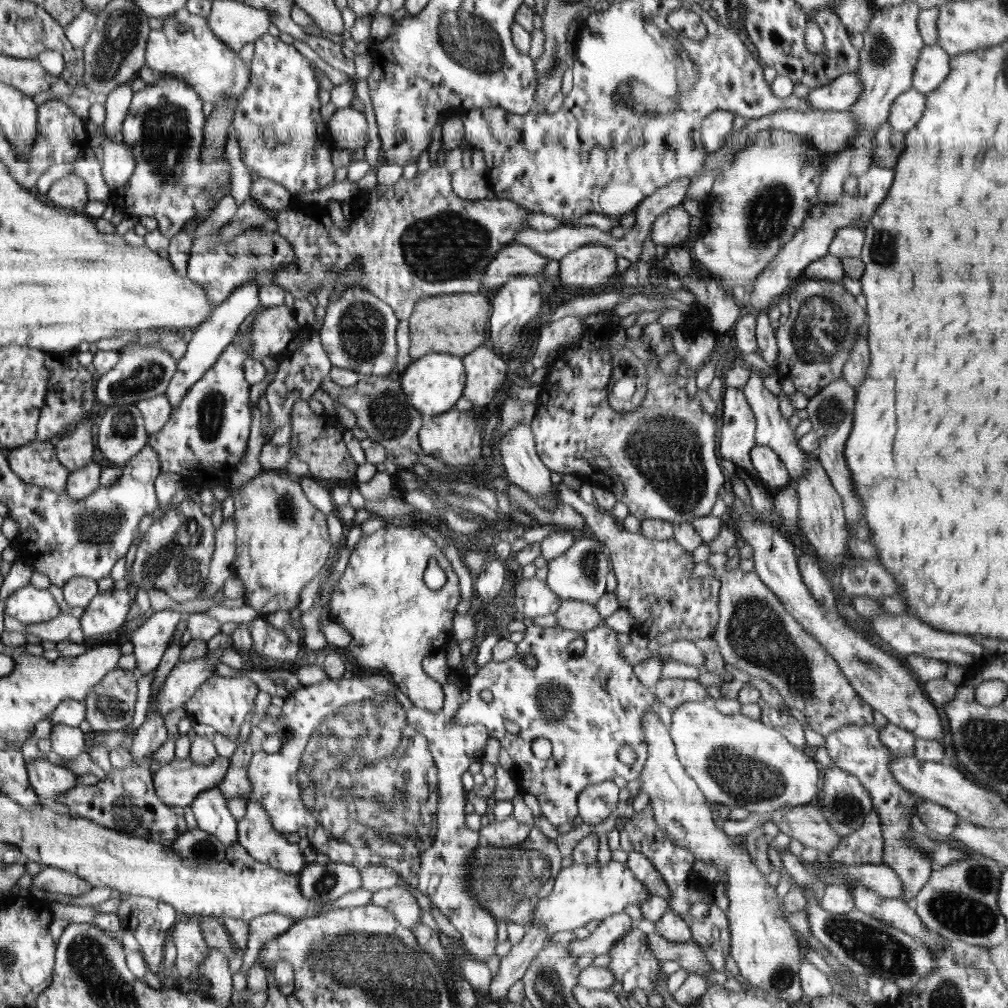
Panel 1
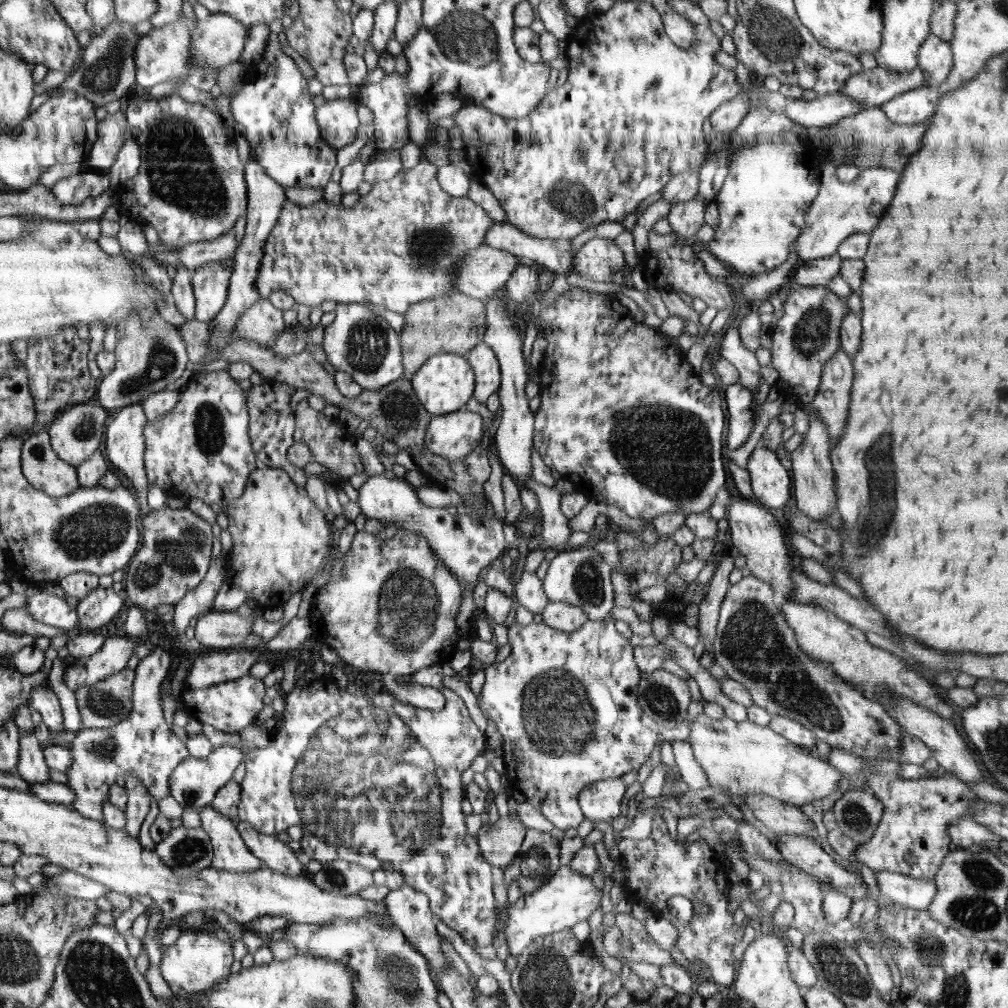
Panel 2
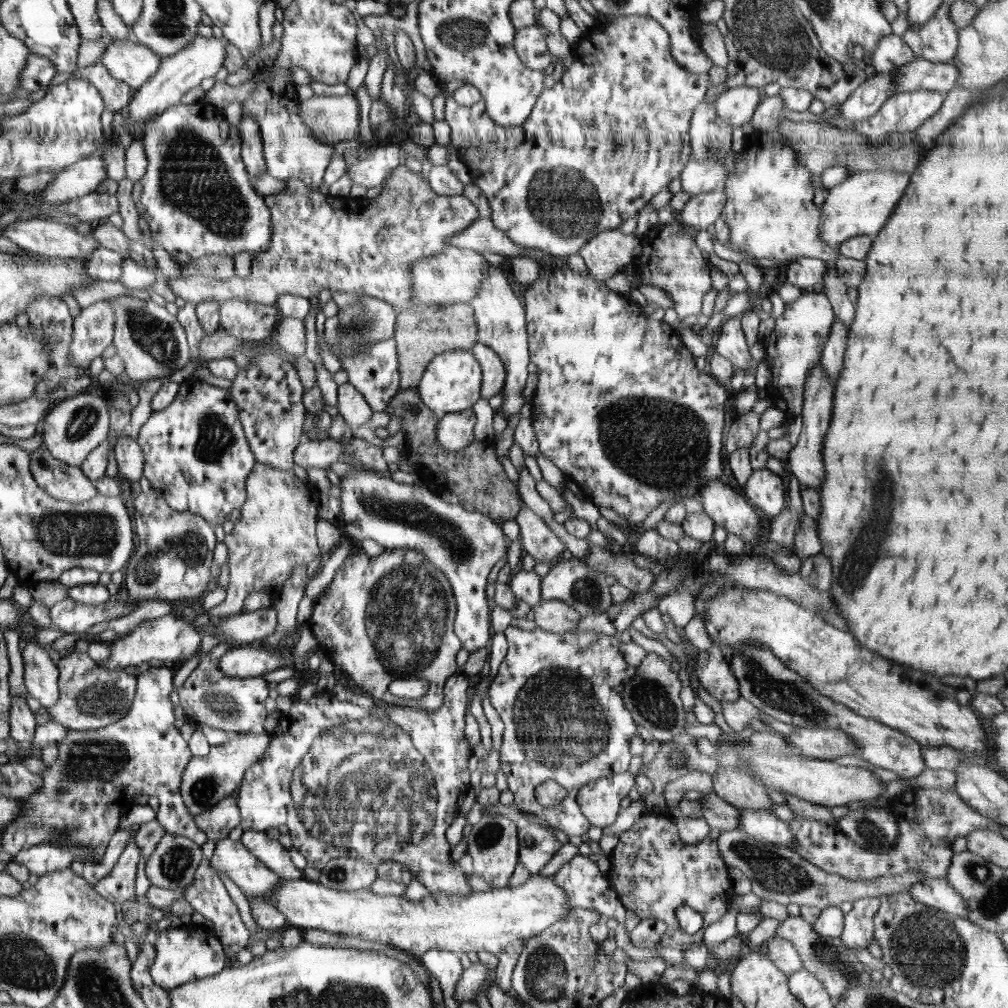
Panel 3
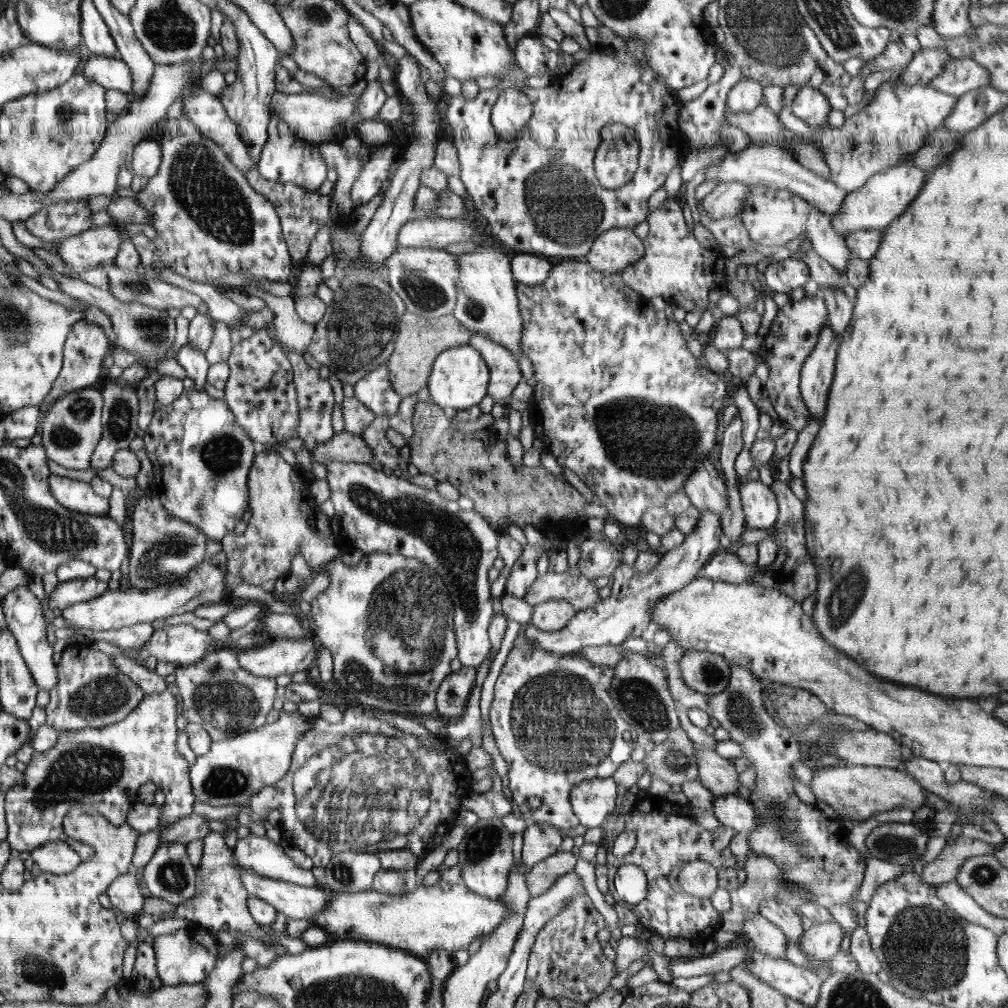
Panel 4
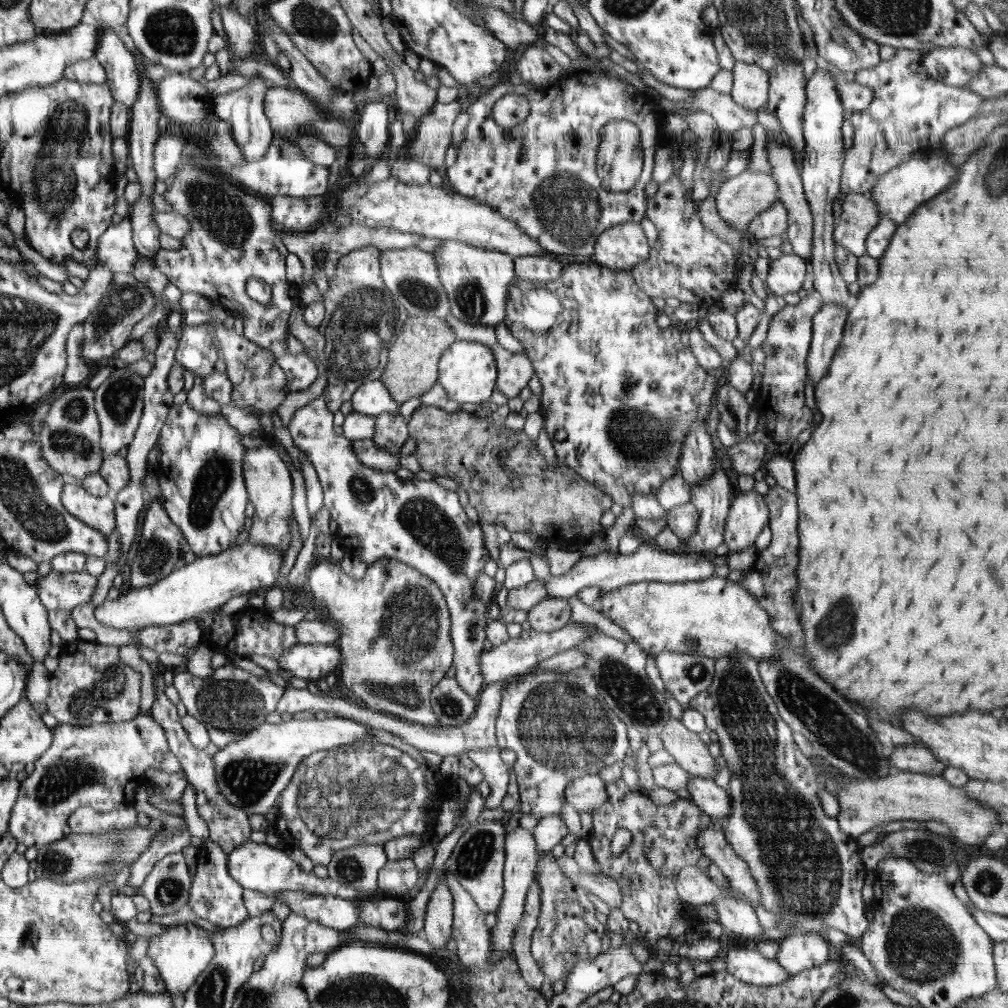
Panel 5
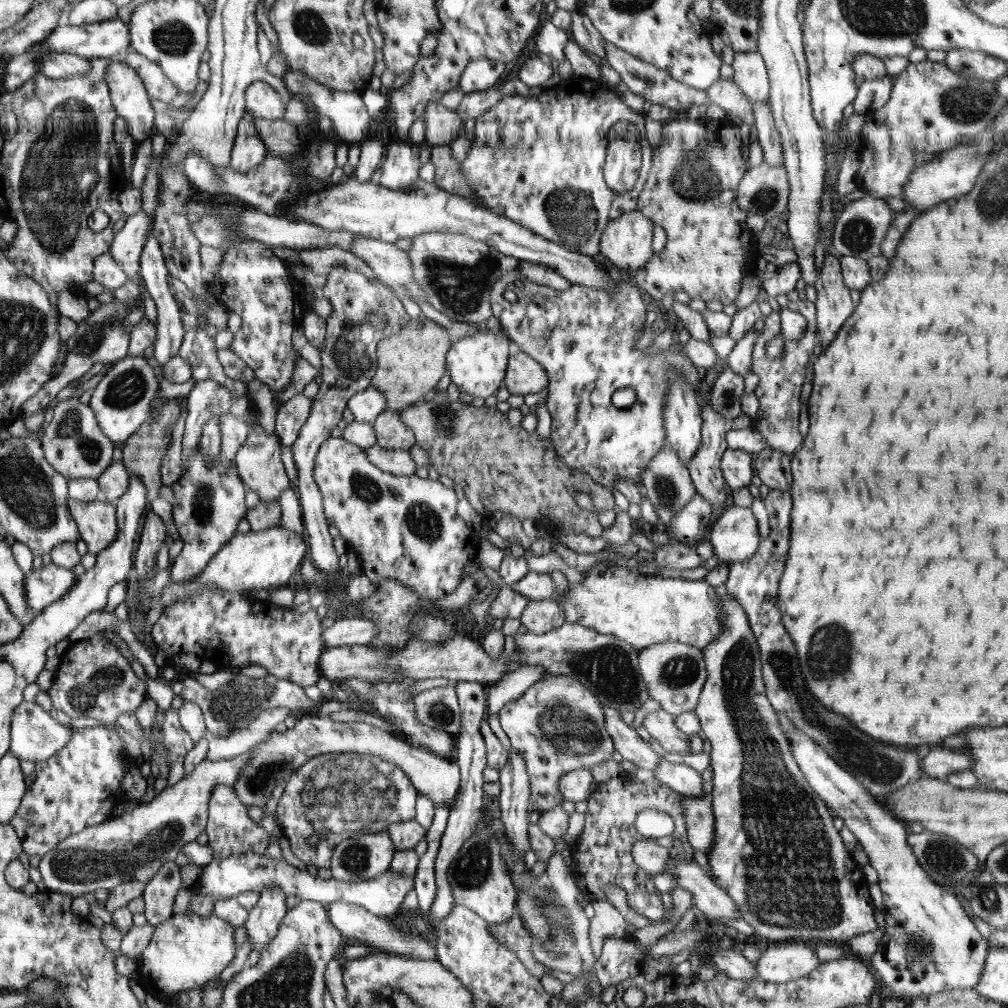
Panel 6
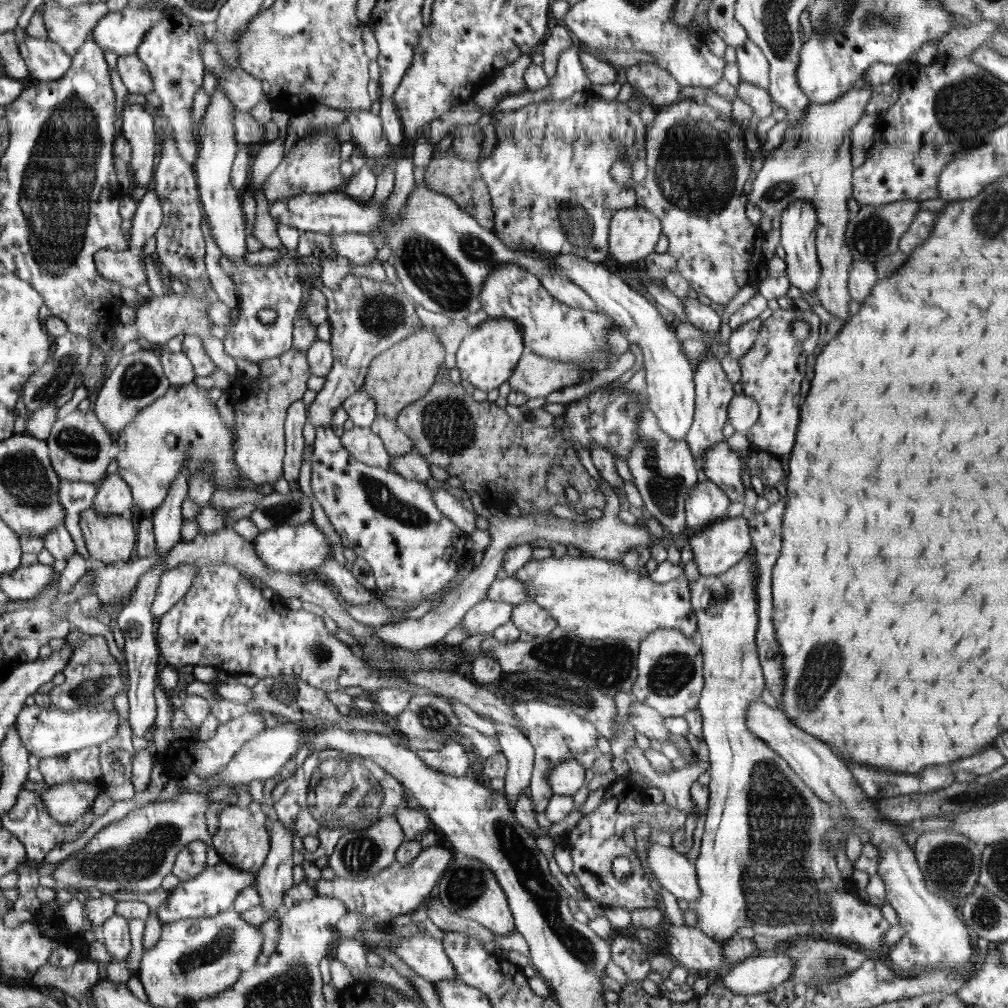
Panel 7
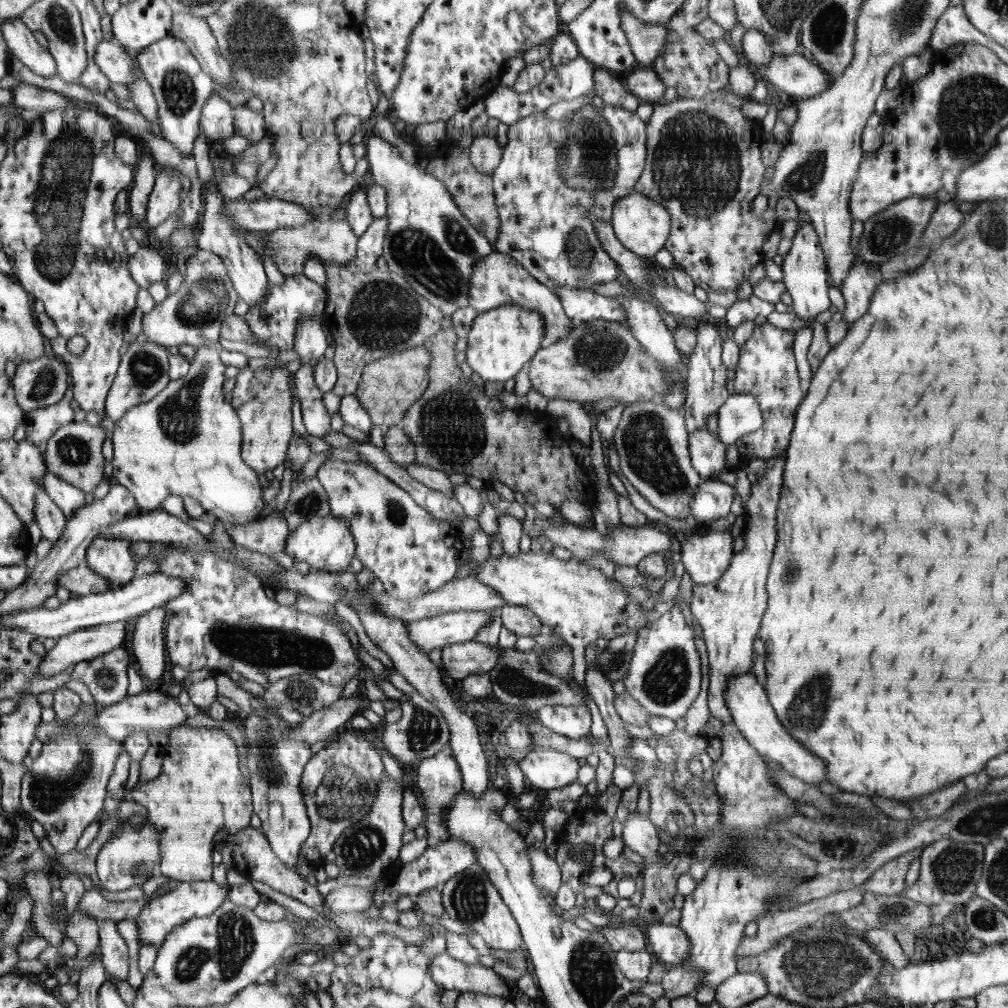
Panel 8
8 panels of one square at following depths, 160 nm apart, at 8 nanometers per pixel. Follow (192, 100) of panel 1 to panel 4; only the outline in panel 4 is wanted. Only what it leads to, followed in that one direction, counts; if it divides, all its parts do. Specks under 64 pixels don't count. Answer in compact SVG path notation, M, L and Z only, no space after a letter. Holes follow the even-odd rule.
M182 115L178 119L166 118L160 146L163 155L158 172L150 177L146 187L135 196L137 203L151 212L151 224L148 228L154 228L154 232L157 232L152 239L154 246L158 248L154 254L158 254L164 262L148 264L146 268L150 270L158 266L163 270L168 265L168 268L191 281L209 281L206 284L228 272L248 272L269 281L289 281L293 271L292 261L280 232L280 219L274 205L267 197L252 189L246 176L239 171L223 148L204 136L188 117Z

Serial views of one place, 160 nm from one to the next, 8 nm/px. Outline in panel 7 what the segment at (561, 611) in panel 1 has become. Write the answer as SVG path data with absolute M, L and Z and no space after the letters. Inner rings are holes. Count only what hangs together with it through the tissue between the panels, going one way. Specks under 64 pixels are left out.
M524 601L512 609L511 620L522 632L533 637L547 635L557 626L556 620L546 609L532 601Z

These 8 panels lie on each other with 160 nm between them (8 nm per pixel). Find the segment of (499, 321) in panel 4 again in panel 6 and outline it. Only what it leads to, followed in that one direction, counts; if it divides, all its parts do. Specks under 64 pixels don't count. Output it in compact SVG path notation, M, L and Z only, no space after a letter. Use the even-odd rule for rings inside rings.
M425 232L419 234L413 239L412 249L408 251L412 263L415 281L423 286L427 294L426 301L436 308L437 312L450 320L464 323L487 322L494 316L494 310L491 308L491 288L495 282L505 274L517 270L520 260L506 256L491 245L476 242L470 236L462 232Z

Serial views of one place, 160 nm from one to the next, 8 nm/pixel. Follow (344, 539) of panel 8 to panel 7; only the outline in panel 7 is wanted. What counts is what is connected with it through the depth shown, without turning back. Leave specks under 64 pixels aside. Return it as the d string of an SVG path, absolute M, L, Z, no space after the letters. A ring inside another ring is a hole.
M308 521L301 525L278 525L267 531L261 531L252 541L258 558L271 570L280 572L298 573L301 570L310 570L322 567L332 556L331 545L314 521Z

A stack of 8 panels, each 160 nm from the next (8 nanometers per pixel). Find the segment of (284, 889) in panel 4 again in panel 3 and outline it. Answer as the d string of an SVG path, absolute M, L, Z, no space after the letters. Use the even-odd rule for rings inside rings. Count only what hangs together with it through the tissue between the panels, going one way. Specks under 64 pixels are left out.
M229 837L216 842L209 862L212 870L218 875L227 876L250 898L262 898L273 893L280 880L254 854L250 854L240 840L231 840Z

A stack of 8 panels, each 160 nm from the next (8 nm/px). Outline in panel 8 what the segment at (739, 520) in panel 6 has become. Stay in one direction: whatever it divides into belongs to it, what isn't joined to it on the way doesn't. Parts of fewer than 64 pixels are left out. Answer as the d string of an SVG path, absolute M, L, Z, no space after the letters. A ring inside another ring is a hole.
M731 531L695 533L681 544L681 562L692 582L710 584L726 573L735 553Z

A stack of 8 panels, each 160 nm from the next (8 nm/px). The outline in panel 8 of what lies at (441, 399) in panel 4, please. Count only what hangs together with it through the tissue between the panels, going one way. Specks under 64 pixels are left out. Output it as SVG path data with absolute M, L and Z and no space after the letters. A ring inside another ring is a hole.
M502 305L488 313L480 313L472 324L466 348L466 362L481 379L487 382L505 383L524 369L547 344L544 319L540 313L524 309L524 306Z

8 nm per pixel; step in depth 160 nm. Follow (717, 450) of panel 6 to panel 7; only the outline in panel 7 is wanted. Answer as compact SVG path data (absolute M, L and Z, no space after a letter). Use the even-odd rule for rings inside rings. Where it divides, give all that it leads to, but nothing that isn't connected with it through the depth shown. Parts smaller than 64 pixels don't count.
M711 348L706 357L699 362L693 376L695 382L695 413L692 426L684 441L688 444L700 470L698 462L703 460L706 451L710 447L714 447L714 445L725 441L722 428L724 428L724 424L727 421L727 406L738 389L726 379L726 374L724 373L724 369L722 369L721 362L714 348Z

